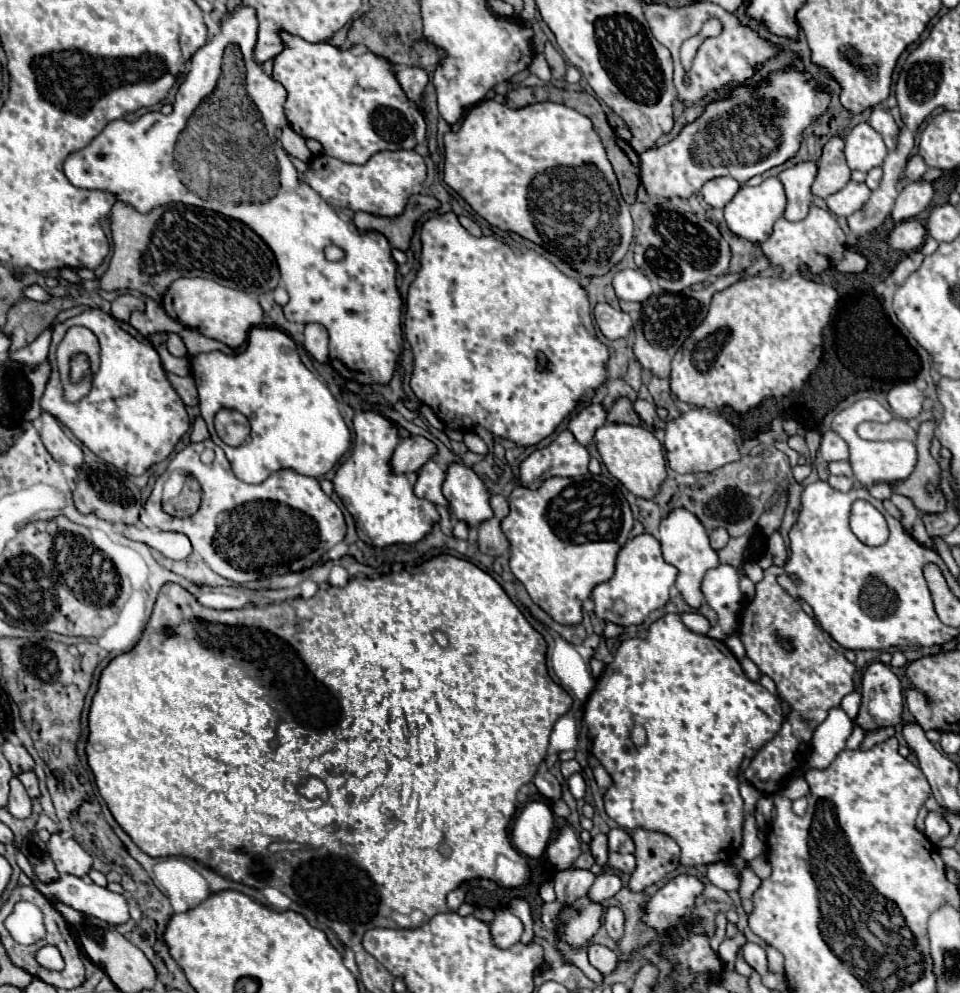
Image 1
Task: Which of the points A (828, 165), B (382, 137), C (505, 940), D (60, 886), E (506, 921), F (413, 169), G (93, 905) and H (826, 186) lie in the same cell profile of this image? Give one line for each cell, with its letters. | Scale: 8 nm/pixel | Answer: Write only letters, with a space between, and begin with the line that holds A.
A H
B
C E
D G
F

